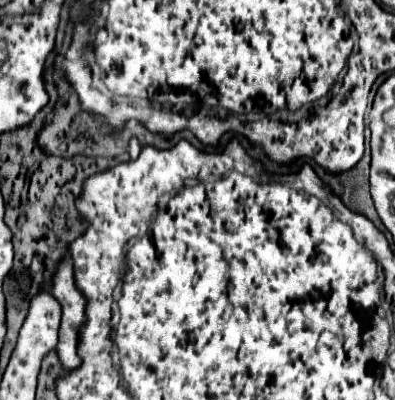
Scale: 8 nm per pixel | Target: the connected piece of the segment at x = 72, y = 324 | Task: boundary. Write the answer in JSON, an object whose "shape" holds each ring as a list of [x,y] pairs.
{"shape":[[[66,255],[62,265],[58,267],[54,275],[54,297],[62,305],[62,325],[60,325],[60,343],[56,347],[58,357],[62,367],[66,369],[76,369],[80,365],[80,359],[76,355],[76,345],[78,345],[78,329],[86,321],[84,315],[84,297],[74,285],[74,275],[72,275],[72,261]]]}

